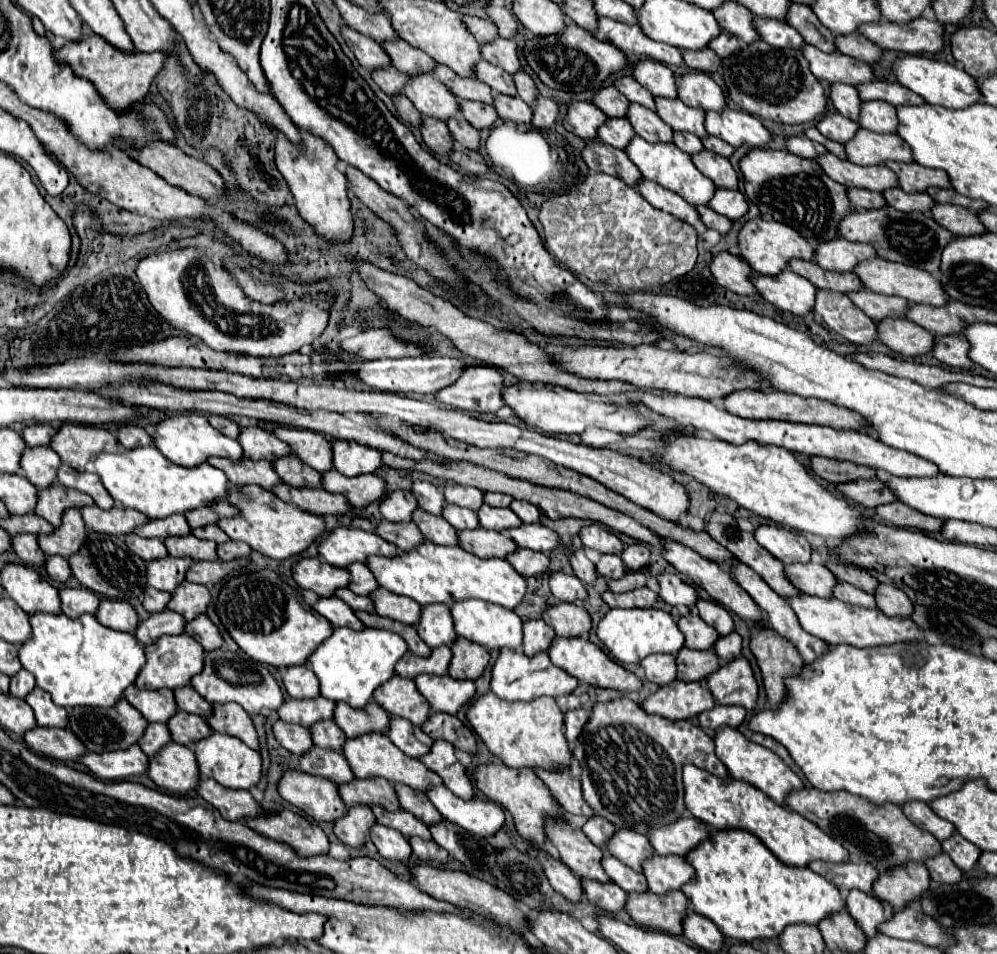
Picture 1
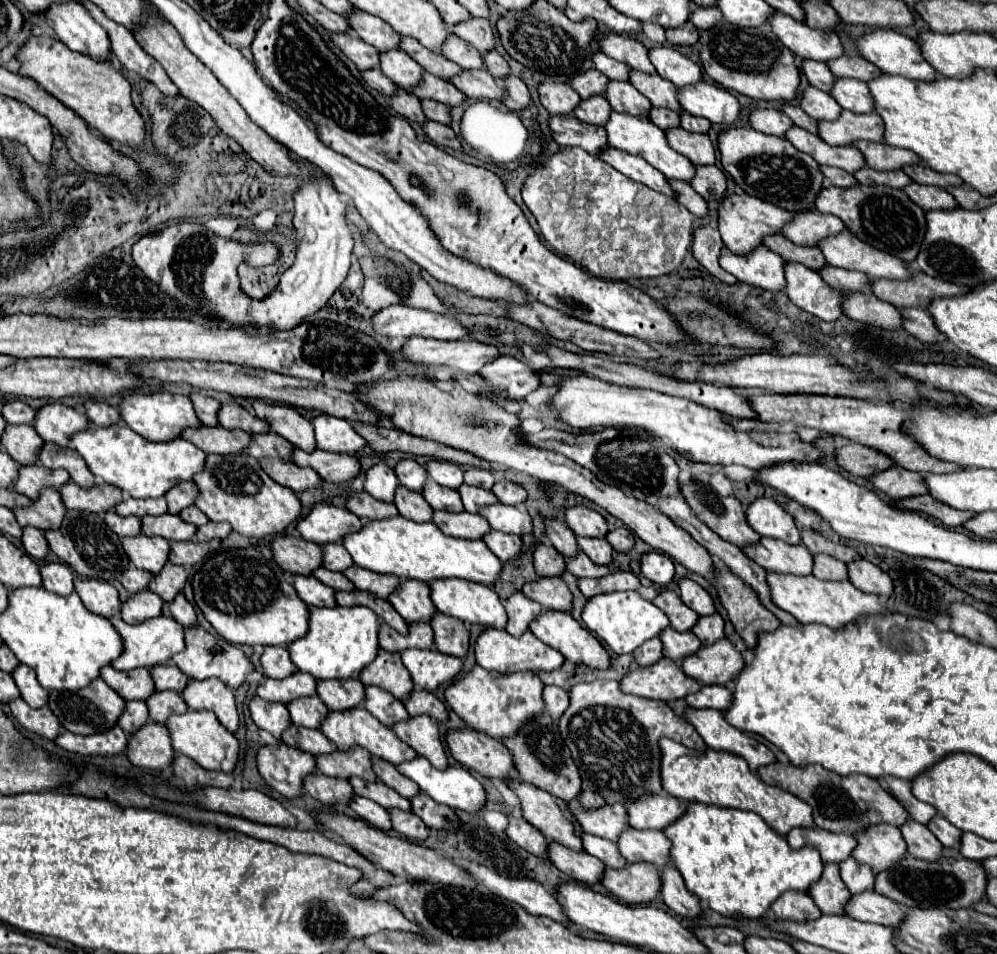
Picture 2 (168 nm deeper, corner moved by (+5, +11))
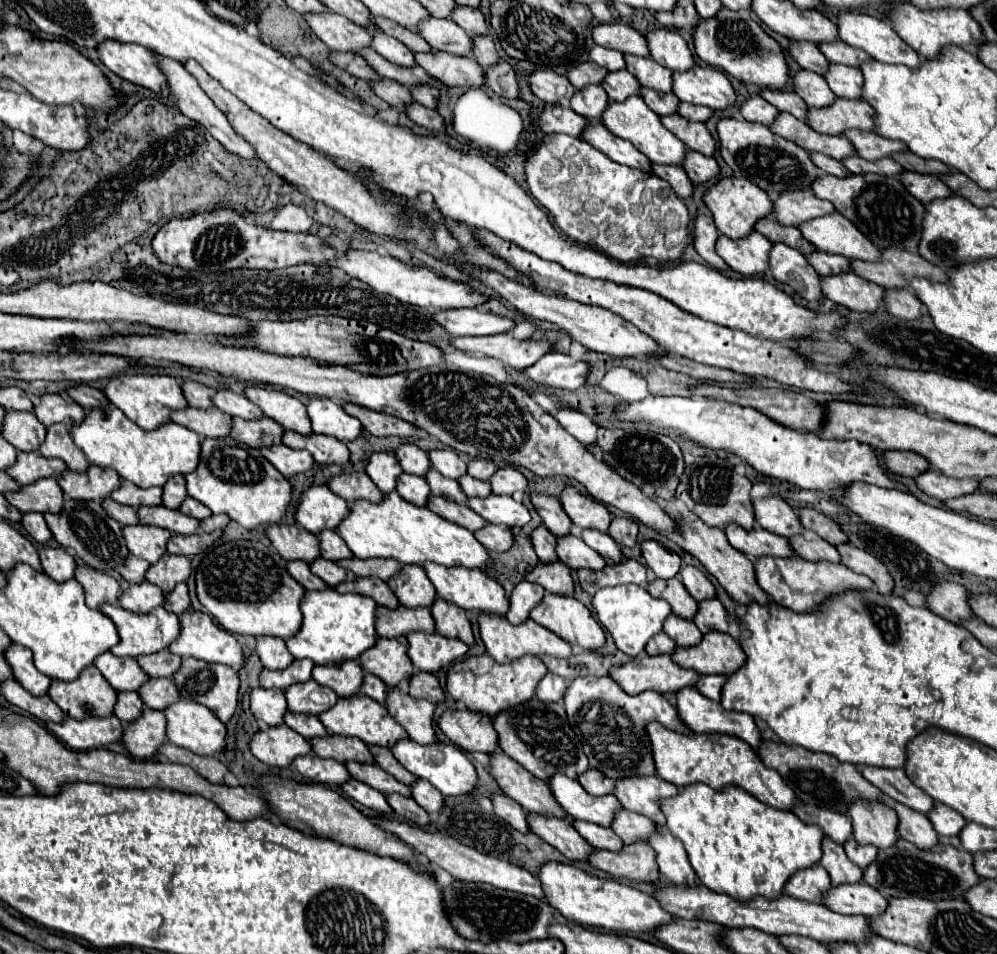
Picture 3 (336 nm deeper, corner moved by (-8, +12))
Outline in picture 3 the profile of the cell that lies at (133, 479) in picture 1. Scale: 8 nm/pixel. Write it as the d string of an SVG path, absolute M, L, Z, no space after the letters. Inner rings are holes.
M108 407L106 411L104 409L94 409L94 411L88 411L84 421L78 423L78 425L72 425L70 427L70 435L74 439L74 443L82 449L82 453L86 455L88 463L92 465L98 465L98 467L112 467L122 479L128 479L132 481L134 485L140 485L140 487L162 487L174 473L180 473L180 475L186 475L194 469L194 465L198 465L198 441L200 437L194 435L190 429L178 425L178 423L164 423L162 429L154 429L154 431L144 431L140 429L136 423L132 423L120 409L116 407Z

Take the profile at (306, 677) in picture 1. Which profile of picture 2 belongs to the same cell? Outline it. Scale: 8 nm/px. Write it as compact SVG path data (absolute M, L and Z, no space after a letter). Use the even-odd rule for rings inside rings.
M277 646L265 648L261 656L261 664L269 678L287 678L297 672L297 666L293 666L287 648L277 648Z

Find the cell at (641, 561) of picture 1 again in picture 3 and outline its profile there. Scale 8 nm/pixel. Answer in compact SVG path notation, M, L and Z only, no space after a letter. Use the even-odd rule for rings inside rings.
M614 517L608 535L622 547L634 547L636 535L638 535L638 523L632 521L630 517Z

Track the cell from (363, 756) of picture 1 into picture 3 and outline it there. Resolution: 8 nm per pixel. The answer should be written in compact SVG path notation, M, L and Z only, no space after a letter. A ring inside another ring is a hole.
M362 693L352 695L352 697L340 697L336 705L324 713L318 715L322 725L334 733L334 735L344 735L344 737L358 737L366 745L380 745L380 747L392 747L394 741L400 741L402 737L408 737L406 731L386 713L386 707Z

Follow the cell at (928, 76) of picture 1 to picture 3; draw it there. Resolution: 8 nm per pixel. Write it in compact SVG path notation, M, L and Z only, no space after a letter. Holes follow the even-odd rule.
M840 11L838 19L838 37L858 49L864 49L872 59L882 63L902 63L908 67L918 67L920 57L906 45L890 27L888 21L866 15Z

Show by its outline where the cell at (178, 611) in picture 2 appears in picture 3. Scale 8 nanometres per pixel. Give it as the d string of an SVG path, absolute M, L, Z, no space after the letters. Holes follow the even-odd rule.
M178 583L172 593L166 593L166 599L164 599L164 605L162 605L166 611L172 611L176 615L184 613L186 609L190 609L190 597L188 597L188 587L186 583Z

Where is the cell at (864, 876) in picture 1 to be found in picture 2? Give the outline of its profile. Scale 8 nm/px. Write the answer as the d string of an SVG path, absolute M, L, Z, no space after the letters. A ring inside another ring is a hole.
M819 828L791 830L791 834L787 834L787 842L795 850L799 850L803 846L817 848L821 854L821 860L825 864L841 864L843 860L847 860L851 856L851 852L857 846L857 840L849 838L847 834L829 834Z

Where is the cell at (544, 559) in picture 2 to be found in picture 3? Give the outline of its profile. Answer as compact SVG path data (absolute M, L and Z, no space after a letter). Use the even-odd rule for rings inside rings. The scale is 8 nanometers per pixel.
M538 525L538 527L532 531L530 539L532 539L532 549L536 551L536 555L538 555L538 559L540 559L542 563L550 563L550 561L556 559L556 553L554 553L556 537L554 537L544 525Z

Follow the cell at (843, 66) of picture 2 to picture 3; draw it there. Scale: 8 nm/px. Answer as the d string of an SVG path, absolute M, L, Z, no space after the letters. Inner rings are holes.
M844 41L820 43L820 45L818 45L818 49L824 53L824 57L826 57L830 63L842 63L842 65L858 67L858 65L862 65L864 61L868 61L868 59L870 59L862 49L850 47L850 45L846 45Z

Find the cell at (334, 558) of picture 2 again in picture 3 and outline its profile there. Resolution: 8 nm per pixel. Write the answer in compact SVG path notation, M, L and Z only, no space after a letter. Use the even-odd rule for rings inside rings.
M324 529L318 533L318 541L320 541L320 555L324 559L330 561L340 561L346 557L352 557L350 549L346 549L346 543L336 535L336 531Z

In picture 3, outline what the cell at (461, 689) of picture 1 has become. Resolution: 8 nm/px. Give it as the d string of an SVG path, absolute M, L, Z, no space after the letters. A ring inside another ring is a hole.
M414 631L406 639L408 639L408 657L412 665L420 671L430 673L436 673L440 667L462 659L468 651L468 647L462 641L438 633Z

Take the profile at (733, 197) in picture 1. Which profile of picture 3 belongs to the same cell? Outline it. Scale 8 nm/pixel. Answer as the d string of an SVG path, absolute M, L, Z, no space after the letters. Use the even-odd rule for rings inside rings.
M696 151L686 153L686 157L682 161L682 169L686 171L690 181L694 181L694 183L704 183L704 181L710 181L718 175L716 159L696 153Z

